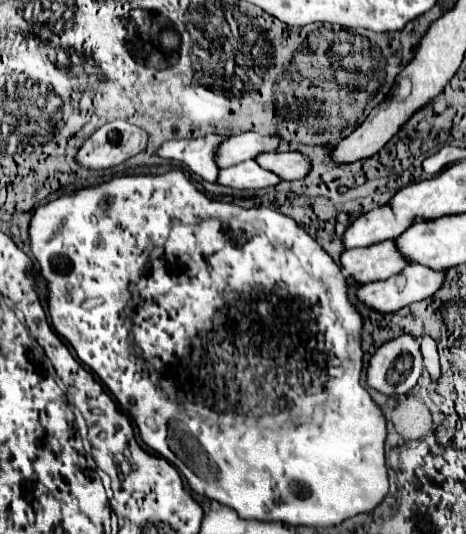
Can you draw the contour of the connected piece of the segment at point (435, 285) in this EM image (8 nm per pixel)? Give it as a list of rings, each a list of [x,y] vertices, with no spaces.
[[[414,263],[408,265],[404,271],[400,271],[398,275],[392,275],[390,279],[362,285],[356,297],[376,311],[392,313],[410,303],[432,297],[436,291],[444,287],[446,273],[448,269],[436,271],[432,267]]]

